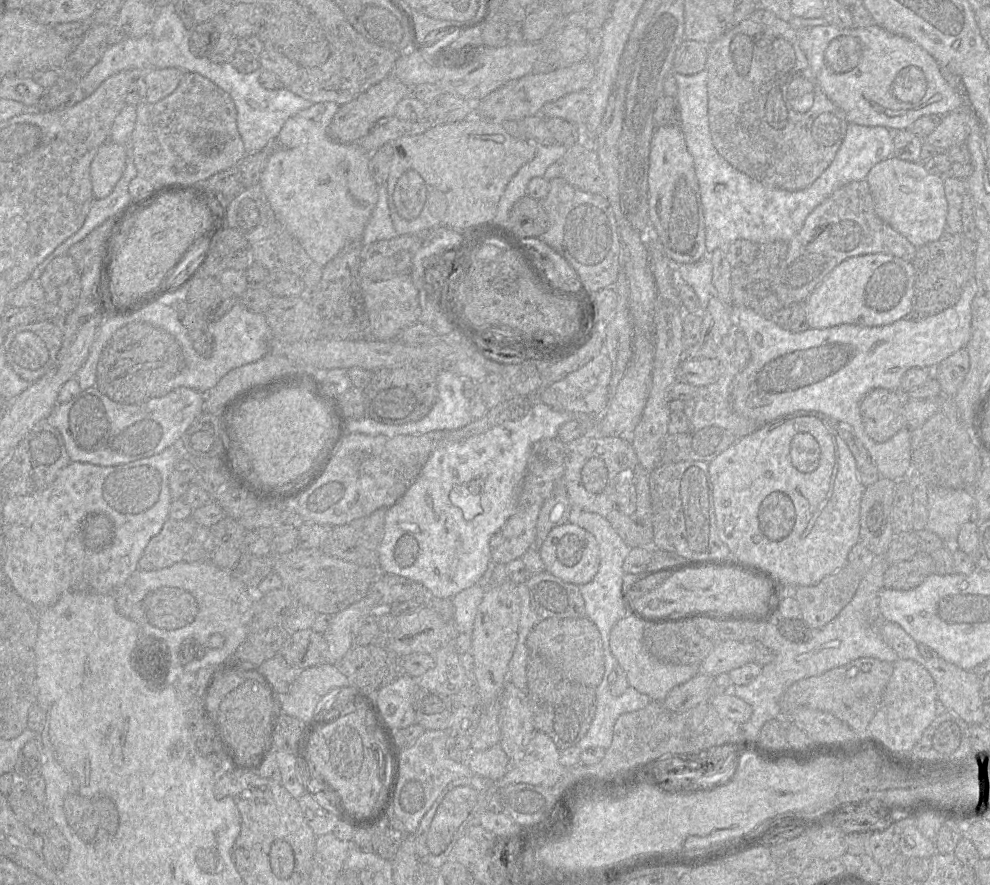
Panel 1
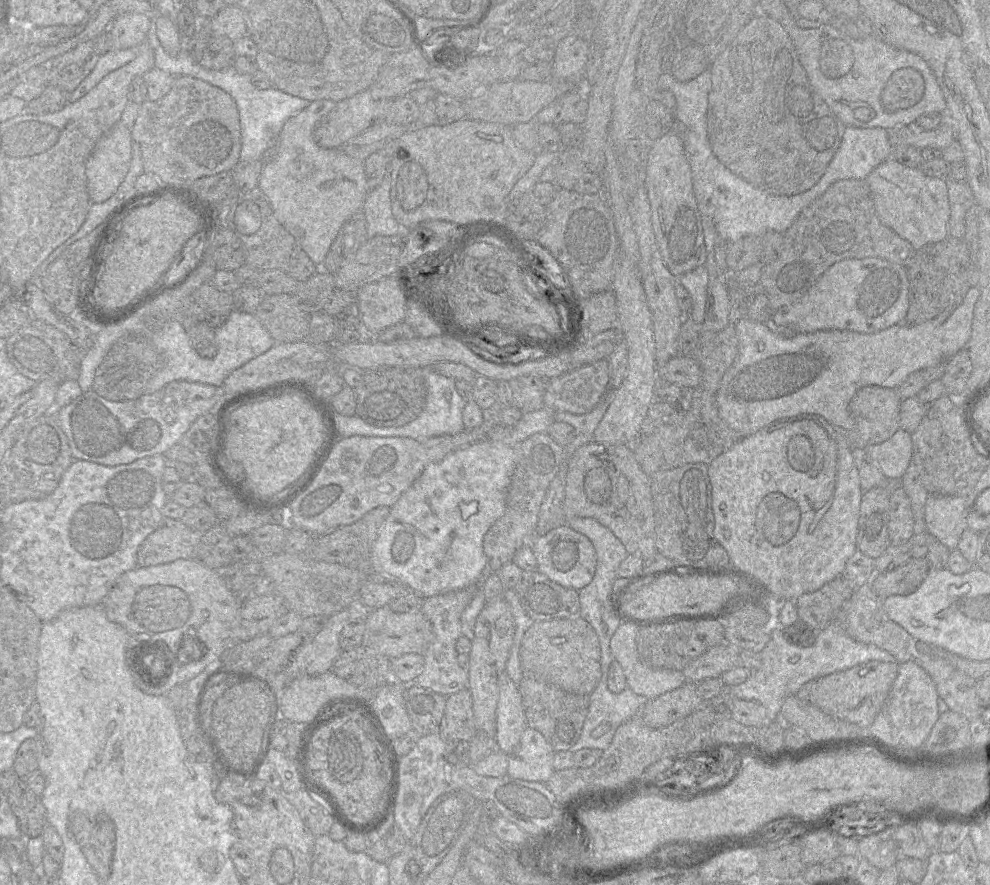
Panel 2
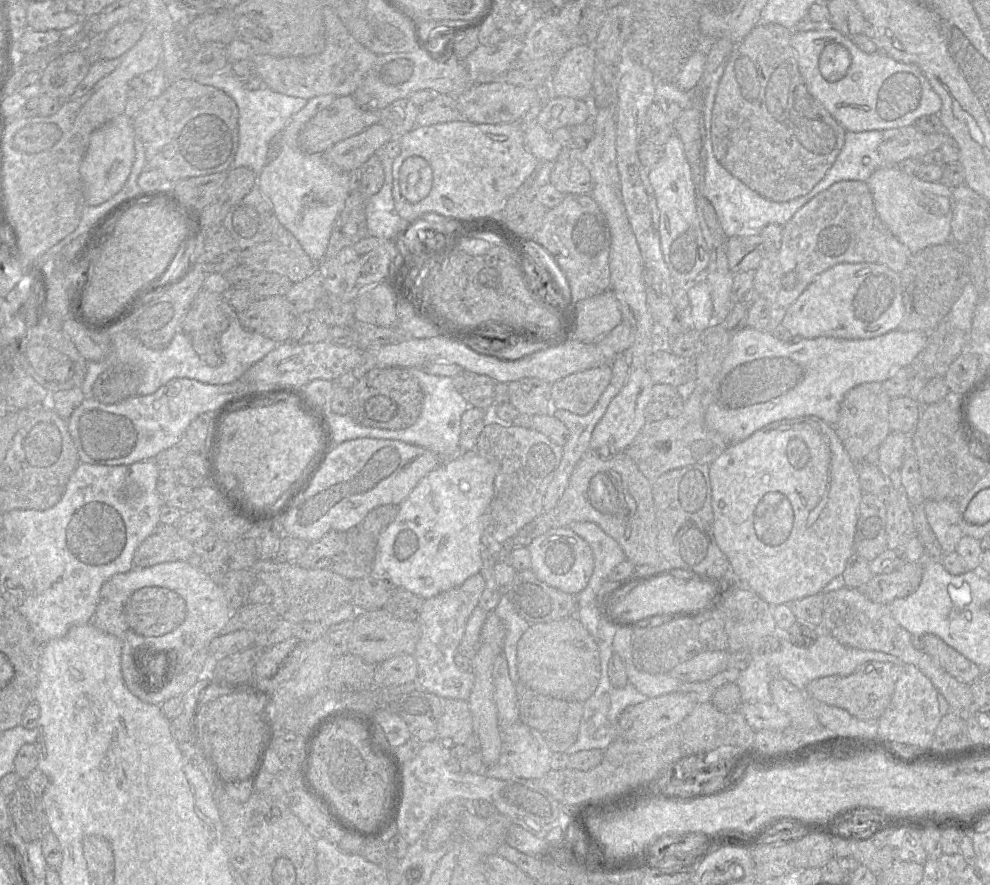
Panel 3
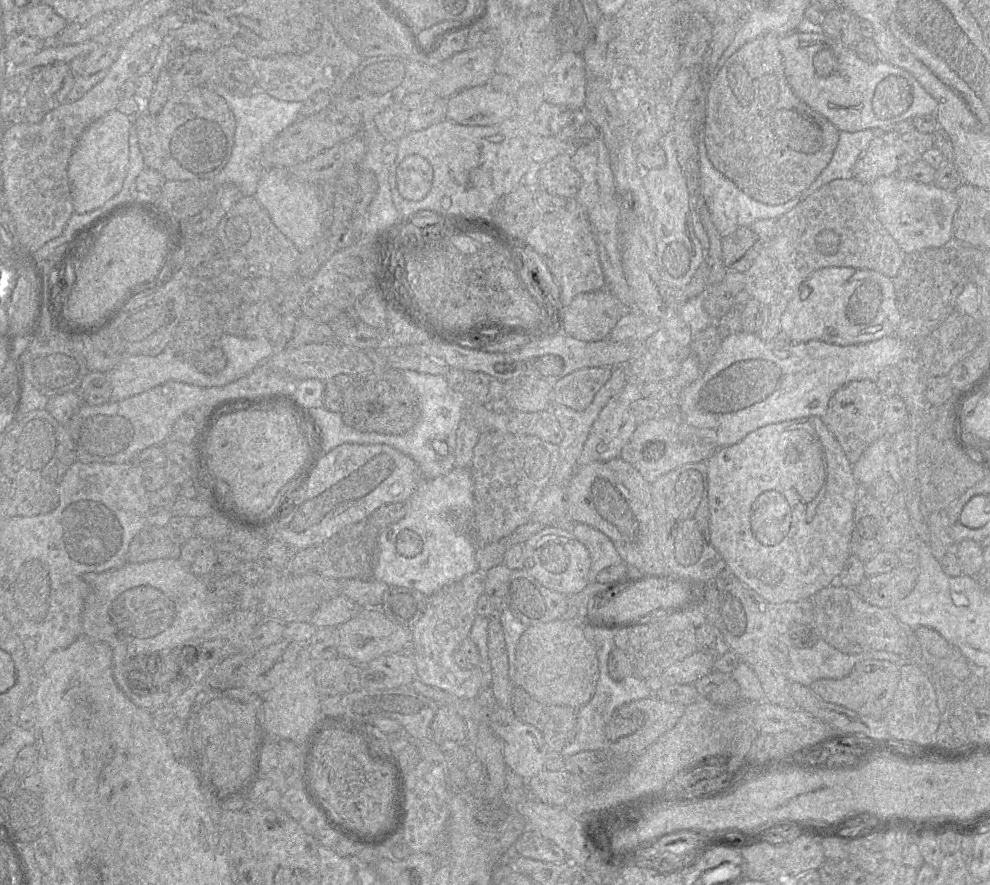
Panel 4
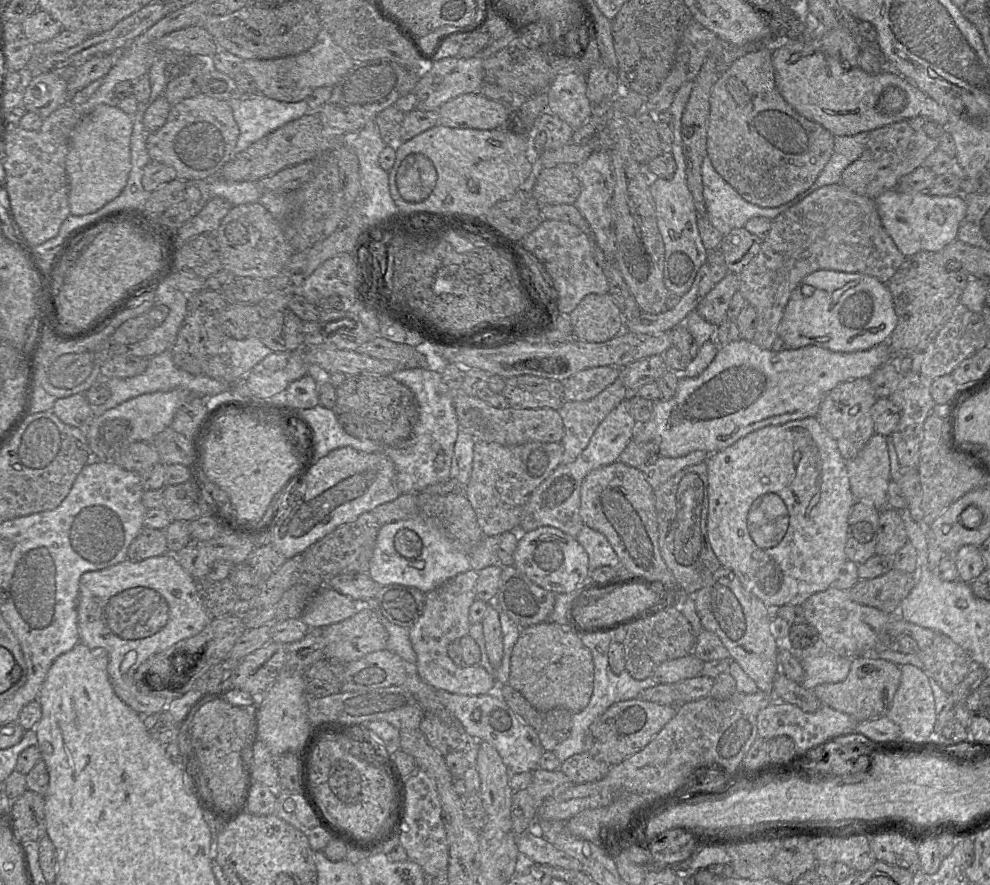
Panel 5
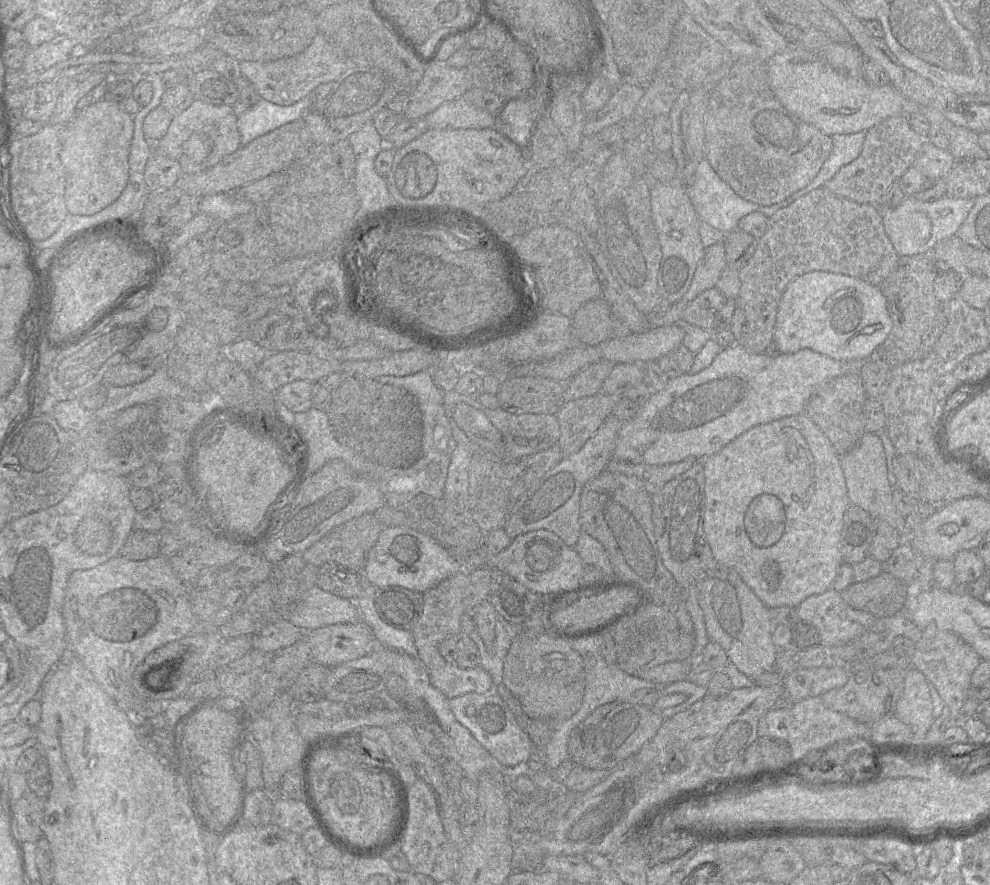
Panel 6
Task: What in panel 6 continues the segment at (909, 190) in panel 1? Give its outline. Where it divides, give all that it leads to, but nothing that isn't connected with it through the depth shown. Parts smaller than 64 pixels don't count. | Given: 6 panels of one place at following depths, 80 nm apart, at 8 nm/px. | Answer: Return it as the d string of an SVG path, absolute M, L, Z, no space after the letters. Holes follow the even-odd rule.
M906 196L895 208L879 206L879 209L886 235L900 257L929 252L940 242L956 236L974 202L974 199L948 196L934 202L923 202L913 196Z

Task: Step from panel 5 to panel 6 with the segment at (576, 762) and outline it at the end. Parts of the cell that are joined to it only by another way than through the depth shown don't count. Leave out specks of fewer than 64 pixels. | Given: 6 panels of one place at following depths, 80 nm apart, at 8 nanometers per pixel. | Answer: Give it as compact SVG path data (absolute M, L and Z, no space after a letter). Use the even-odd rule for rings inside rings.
M568 758L553 770L553 778L567 790L584 793L600 783L609 772L583 767Z

